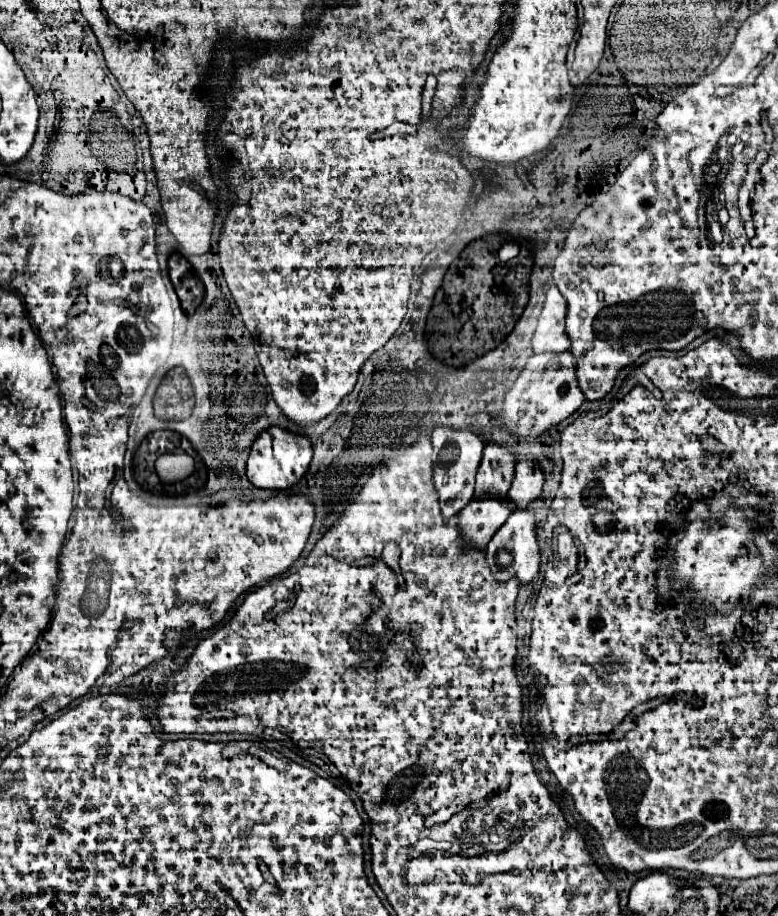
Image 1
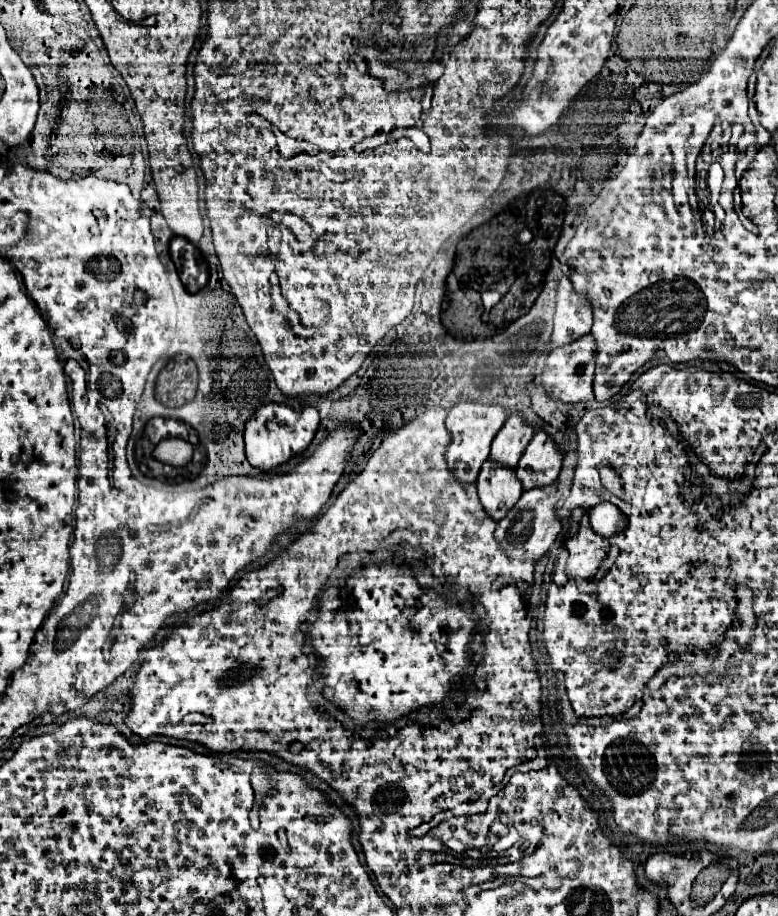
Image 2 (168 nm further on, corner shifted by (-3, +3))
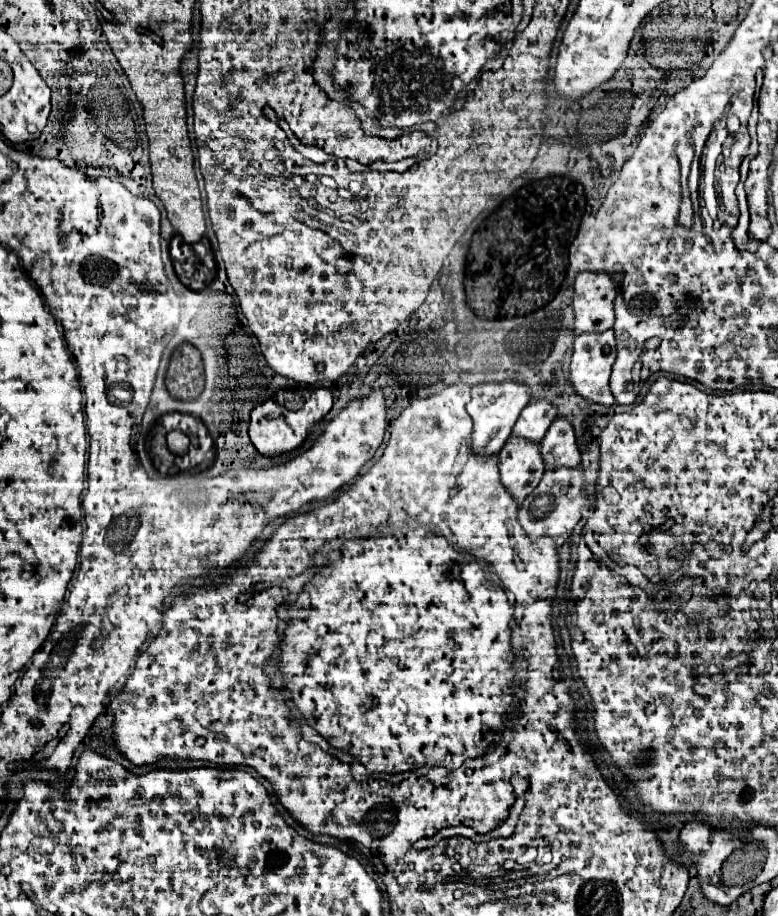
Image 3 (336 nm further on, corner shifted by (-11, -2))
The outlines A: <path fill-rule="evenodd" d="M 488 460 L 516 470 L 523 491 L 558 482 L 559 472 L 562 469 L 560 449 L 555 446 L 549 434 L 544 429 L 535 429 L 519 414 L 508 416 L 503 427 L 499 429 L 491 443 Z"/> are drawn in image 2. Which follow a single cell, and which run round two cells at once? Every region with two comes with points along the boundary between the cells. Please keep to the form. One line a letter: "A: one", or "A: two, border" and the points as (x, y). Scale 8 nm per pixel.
A: two, border (535, 429), (530, 441), (518, 459), (516, 469)

